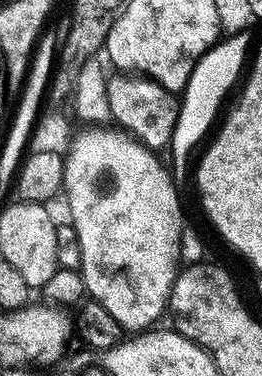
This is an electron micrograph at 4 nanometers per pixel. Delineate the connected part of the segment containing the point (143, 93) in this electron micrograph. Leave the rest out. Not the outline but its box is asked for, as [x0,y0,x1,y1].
[105,71,180,151]

